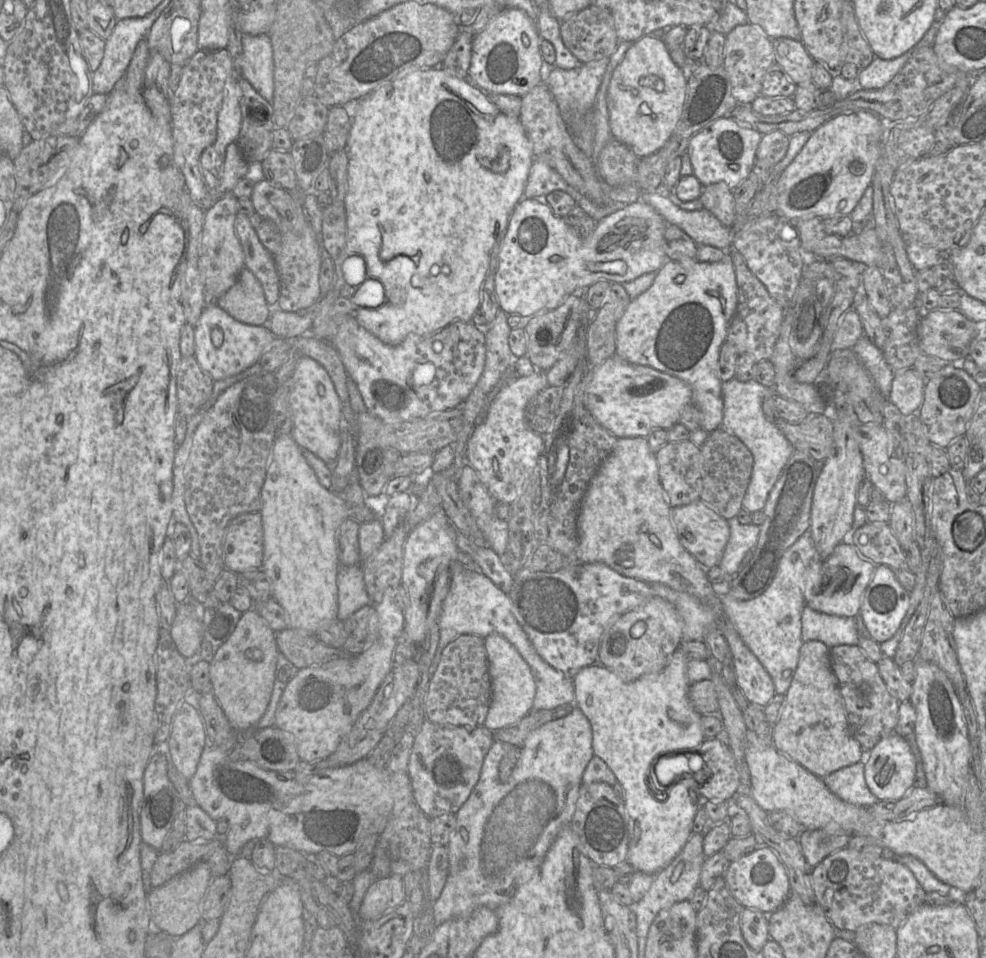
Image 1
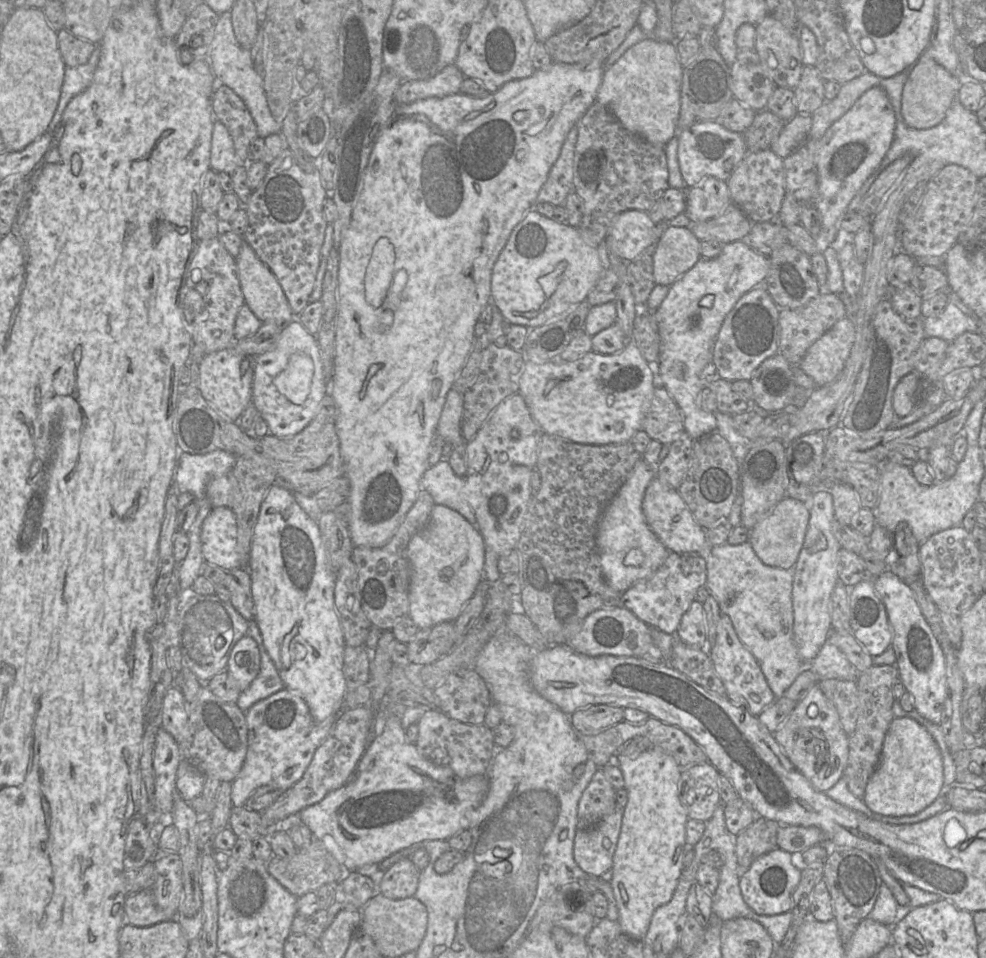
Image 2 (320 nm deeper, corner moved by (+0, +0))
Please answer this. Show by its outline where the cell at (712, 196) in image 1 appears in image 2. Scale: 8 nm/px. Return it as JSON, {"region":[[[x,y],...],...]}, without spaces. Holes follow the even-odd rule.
{"region":[[[771,149],[748,152],[727,182],[707,177],[700,184],[686,189],[684,213],[691,224],[701,223],[718,217],[730,203],[733,203],[752,223],[776,221],[785,194],[783,159]]]}

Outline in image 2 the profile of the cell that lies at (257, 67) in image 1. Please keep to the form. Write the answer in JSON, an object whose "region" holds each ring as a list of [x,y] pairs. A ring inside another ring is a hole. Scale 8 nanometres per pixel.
{"region":[[[230,11],[219,15],[214,37],[209,46],[208,63],[218,84],[228,86],[244,101],[256,124],[258,136],[266,138],[280,132],[281,122],[278,122],[270,112],[264,90],[263,75],[255,70],[250,50],[243,48],[236,40],[231,17]]]}

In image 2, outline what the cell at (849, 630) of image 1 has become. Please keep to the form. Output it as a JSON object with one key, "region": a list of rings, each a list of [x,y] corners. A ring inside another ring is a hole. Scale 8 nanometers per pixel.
{"region":[[[828,639],[810,661],[810,668],[822,679],[857,680],[859,672]]]}

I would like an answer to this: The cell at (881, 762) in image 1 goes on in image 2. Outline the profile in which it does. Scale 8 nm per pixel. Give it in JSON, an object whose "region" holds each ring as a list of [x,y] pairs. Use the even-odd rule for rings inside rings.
{"region":[[[894,717],[885,735],[878,765],[868,780],[862,800],[872,812],[884,816],[915,815],[928,807],[940,794],[946,793],[943,779],[941,752],[925,727],[909,717]]]}

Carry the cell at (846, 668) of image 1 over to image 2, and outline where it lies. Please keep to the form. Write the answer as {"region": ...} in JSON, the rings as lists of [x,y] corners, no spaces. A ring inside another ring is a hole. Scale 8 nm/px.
{"region":[[[822,679],[818,686],[834,705],[845,733],[850,736],[858,718],[859,696],[856,681]]]}

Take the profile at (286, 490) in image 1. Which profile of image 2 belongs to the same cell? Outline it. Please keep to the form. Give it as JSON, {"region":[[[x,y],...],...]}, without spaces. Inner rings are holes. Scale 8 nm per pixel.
{"region":[[[272,485],[265,494],[254,526],[247,570],[251,578],[251,593],[255,607],[254,621],[284,686],[297,692],[304,699],[316,722],[340,714],[344,709],[346,695],[343,674],[346,645],[334,605],[336,573],[328,563],[318,523],[296,503],[293,492]]]}

